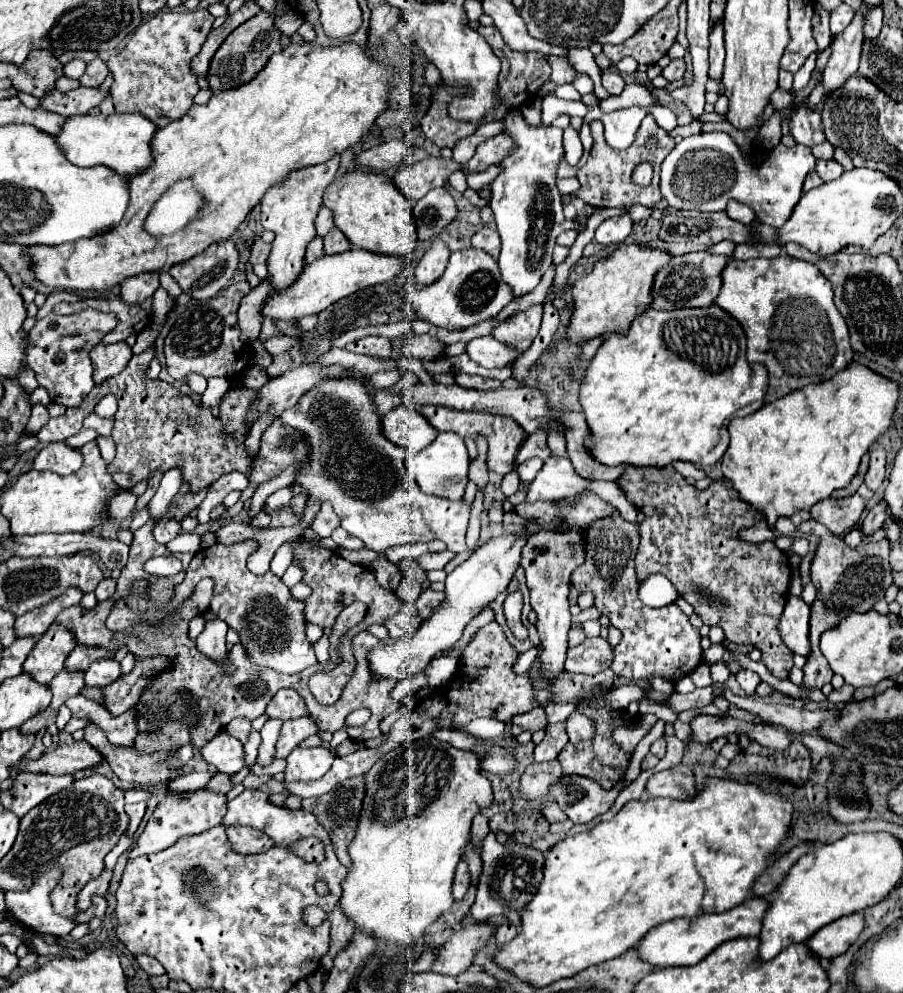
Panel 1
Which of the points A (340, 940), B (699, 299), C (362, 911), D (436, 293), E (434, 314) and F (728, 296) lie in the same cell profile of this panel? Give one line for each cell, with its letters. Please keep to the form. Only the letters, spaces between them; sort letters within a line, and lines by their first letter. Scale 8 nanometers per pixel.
A
B
C
D E
F

